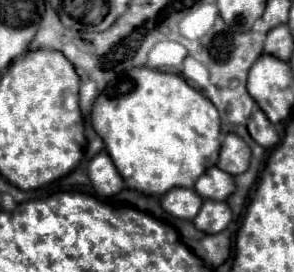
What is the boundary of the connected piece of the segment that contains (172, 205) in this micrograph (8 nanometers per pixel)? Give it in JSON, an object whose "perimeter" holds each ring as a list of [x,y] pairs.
{"perimeter":[[[171,188],[167,194],[161,196],[161,206],[167,214],[181,218],[181,220],[193,220],[203,204],[203,198],[195,194],[191,188]]]}

